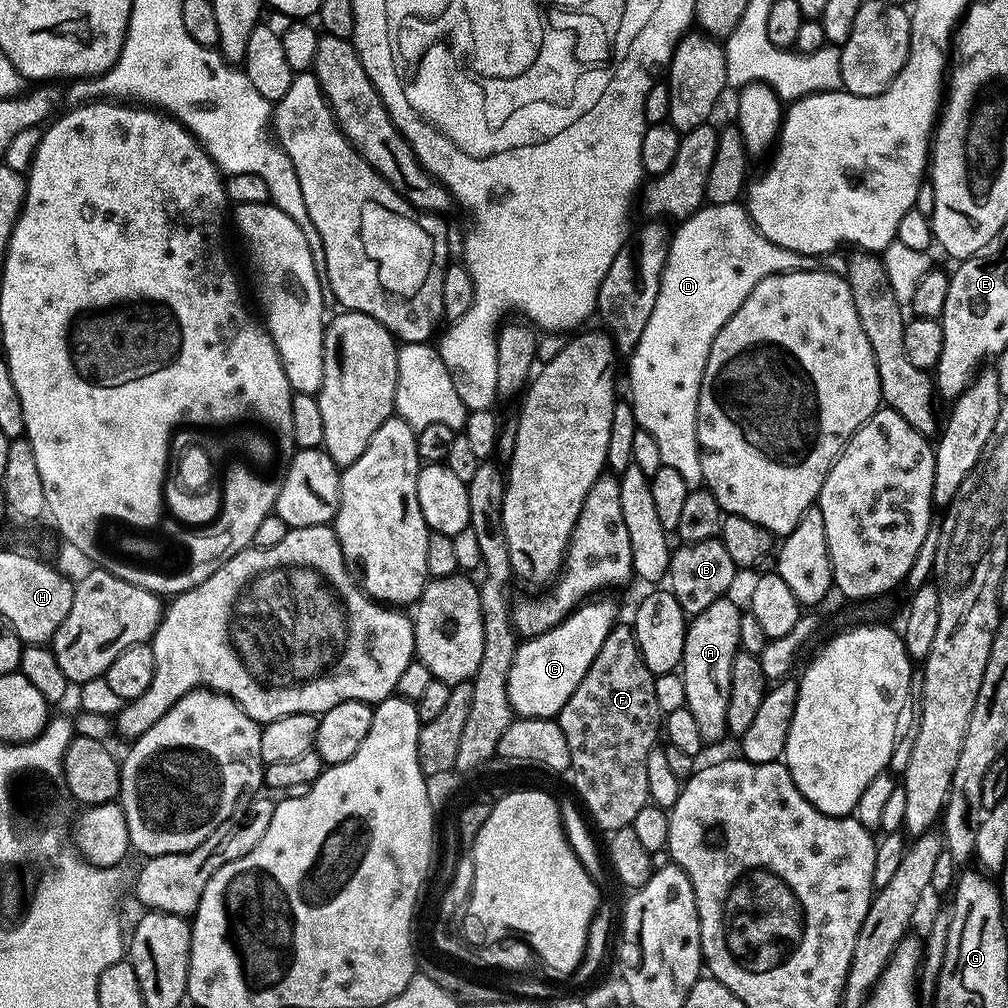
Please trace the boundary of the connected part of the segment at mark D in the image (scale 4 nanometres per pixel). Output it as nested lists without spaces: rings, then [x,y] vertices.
[[[740,202],[735,204],[705,203],[698,211],[692,213],[692,215],[683,217],[683,219],[679,221],[679,224],[680,229],[678,229],[677,232],[673,231],[670,236],[668,257],[664,263],[662,278],[658,286],[658,298],[654,298],[654,310],[650,310],[650,319],[646,321],[646,330],[642,330],[642,338],[638,338],[636,348],[630,354],[629,360],[632,361],[628,364],[628,380],[632,383],[632,397],[630,397],[630,403],[636,415],[636,423],[643,432],[650,434],[650,438],[654,438],[654,443],[658,445],[661,465],[665,468],[678,470],[678,474],[682,474],[682,478],[688,483],[689,489],[695,490],[704,484],[702,462],[700,461],[700,443],[698,442],[698,434],[696,433],[698,398],[700,397],[700,387],[702,386],[702,378],[706,370],[706,362],[710,358],[710,346],[714,342],[718,330],[722,330],[722,326],[726,326],[726,322],[732,317],[734,310],[738,310],[738,306],[742,306],[742,302],[746,302],[750,290],[754,290],[754,286],[758,282],[762,282],[762,278],[766,278],[770,274],[797,272],[798,270],[822,270],[823,272],[833,272],[839,276],[844,276],[848,271],[848,256],[841,254],[839,251],[822,252],[818,256],[803,256],[794,250],[786,250],[782,246],[770,242],[757,230],[756,223],[748,217],[747,207]]]

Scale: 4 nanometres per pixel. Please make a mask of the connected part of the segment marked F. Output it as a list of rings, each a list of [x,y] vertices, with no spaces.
[[[617,626],[610,630],[610,634],[606,634],[606,642],[602,642],[598,658],[590,662],[586,678],[578,682],[578,690],[570,694],[558,717],[562,734],[566,734],[566,746],[570,746],[570,777],[595,822],[605,832],[629,827],[636,814],[649,803],[646,758],[650,750],[657,747],[656,735],[659,737],[662,732],[662,713],[658,698],[654,698],[655,681],[656,677],[646,662],[642,662],[642,654],[631,627]]]

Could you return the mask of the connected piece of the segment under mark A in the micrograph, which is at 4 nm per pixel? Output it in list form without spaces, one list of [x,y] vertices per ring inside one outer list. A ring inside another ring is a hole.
[[[725,598],[688,620],[682,665],[682,675],[686,682],[686,707],[694,714],[694,719],[698,721],[698,734],[702,734],[706,742],[729,735],[726,706],[730,706],[730,670],[734,670],[734,658],[741,651],[741,615],[742,608],[732,598]]]

